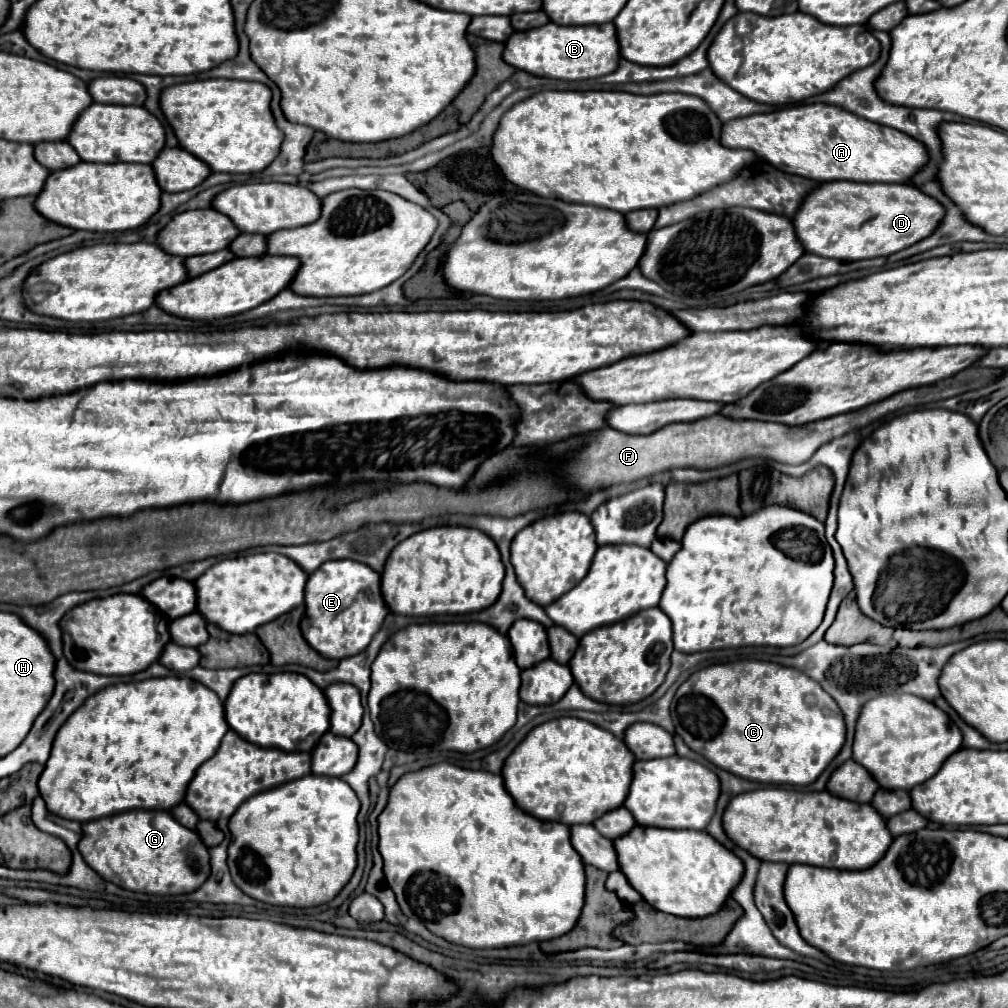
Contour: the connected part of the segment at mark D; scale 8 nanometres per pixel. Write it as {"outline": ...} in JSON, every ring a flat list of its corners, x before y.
{"outline":[[828,181,812,189,792,223,806,253,838,261,874,259,898,253,928,237,944,215,944,207,912,185]]}

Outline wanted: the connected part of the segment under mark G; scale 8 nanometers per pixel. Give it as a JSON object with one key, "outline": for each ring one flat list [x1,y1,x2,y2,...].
{"outline":[[134,809,82,823,78,849,84,861,100,877,140,893,190,893,210,875,208,849,200,841,198,833,182,827,168,811]]}

